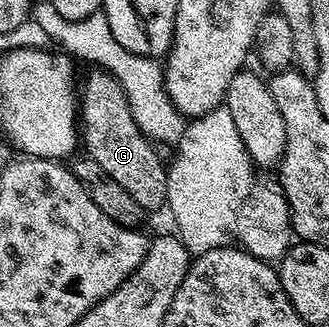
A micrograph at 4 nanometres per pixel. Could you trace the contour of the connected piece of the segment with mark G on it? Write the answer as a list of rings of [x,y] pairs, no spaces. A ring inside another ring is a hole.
[[[97,70],[90,72],[86,76],[86,81],[80,84],[80,140],[88,151],[89,159],[96,161],[106,171],[113,180],[120,182],[136,202],[144,210],[150,208],[163,207],[166,204],[166,195],[168,194],[168,182],[166,181],[167,165],[162,164],[158,157],[155,145],[143,134],[140,126],[136,126],[136,118],[132,118],[132,110],[128,106],[128,98],[120,86],[117,78],[108,71]]]

